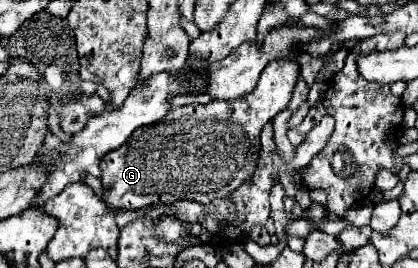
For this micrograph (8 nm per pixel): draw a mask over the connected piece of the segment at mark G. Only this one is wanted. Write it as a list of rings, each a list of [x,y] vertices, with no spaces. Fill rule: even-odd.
[[[272,61],[260,75],[258,85],[248,97],[236,101],[210,101],[208,105],[184,105],[172,109],[164,121],[136,129],[128,141],[102,157],[102,201],[112,211],[136,211],[158,203],[176,203],[182,199],[210,203],[212,199],[228,197],[256,171],[258,151],[260,151],[260,131],[274,119],[276,113],[284,111],[290,103],[300,65],[296,61]]]

